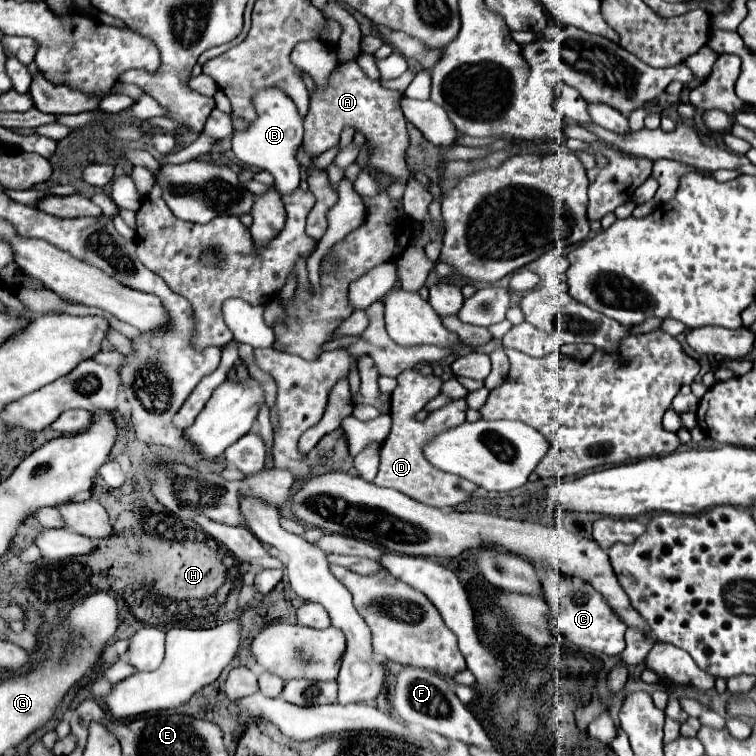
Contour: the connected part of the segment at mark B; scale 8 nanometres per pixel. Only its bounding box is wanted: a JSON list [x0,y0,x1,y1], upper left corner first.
[232,88,304,194]

